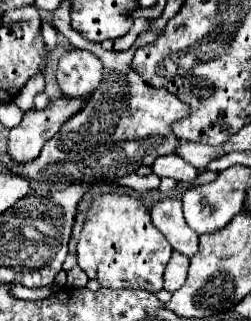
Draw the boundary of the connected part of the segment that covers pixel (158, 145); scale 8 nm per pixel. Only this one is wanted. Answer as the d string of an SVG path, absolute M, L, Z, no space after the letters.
M162 30L142 32L138 36L138 40L134 42L134 46L126 52L106 52L102 48L96 50L96 56L104 64L104 78L102 78L100 86L88 98L88 102L84 104L80 114L74 114L72 118L68 118L68 122L58 130L58 134L44 144L40 156L18 168L20 176L30 176L30 178L40 180L40 182L50 180L52 184L66 184L66 186L74 184L74 182L96 184L100 180L122 178L126 174L136 172L140 168L140 164L152 166L152 162L156 158L176 152L176 148L180 146L180 140L176 138L176 134L172 134L172 122L178 122L180 118L188 116L188 104L180 102L172 92L164 90L164 88L144 86L144 82L140 82L140 74L136 74L136 70L132 70L134 50L138 50L140 46L146 46L152 40L156 40L158 34L162 34Z

